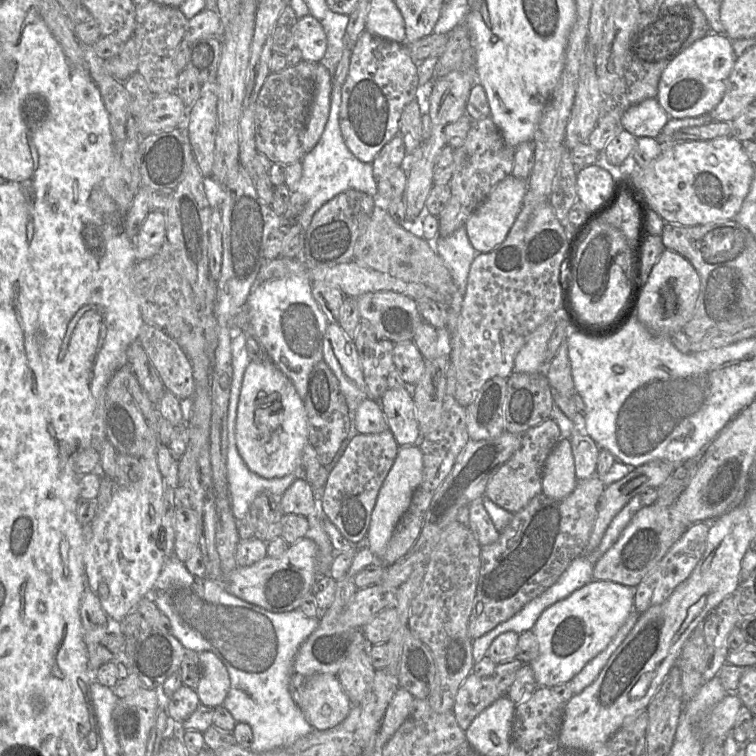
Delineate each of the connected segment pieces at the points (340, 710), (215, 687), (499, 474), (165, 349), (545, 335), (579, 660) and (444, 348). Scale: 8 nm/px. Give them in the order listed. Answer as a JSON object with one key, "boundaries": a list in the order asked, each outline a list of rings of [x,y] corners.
{"boundaries":[[[[316,674],[310,677],[302,696],[302,712],[316,731],[326,731],[341,724],[352,704],[337,676]]],[[[200,652],[198,656],[202,666],[202,676],[195,691],[200,704],[212,708],[222,706],[230,690],[228,671],[213,652]]],[[[553,418],[524,432],[521,435],[519,449],[489,480],[485,496],[511,513],[520,511],[533,497],[542,493],[541,480],[544,464],[561,439],[561,431]]],[[[147,324],[141,327],[138,342],[150,359],[165,390],[174,394],[179,400],[192,398],[193,369],[180,346],[164,331]]],[[[551,317],[528,336],[515,357],[514,372],[538,373],[546,368],[548,342],[556,326],[557,318]]],[[[592,580],[542,612],[531,629],[539,645],[538,655],[530,663],[538,687],[552,688],[571,681],[591,659],[608,646],[634,609],[634,589],[612,581]]],[[[422,322],[416,330],[413,342],[426,361],[440,356],[448,357],[451,352],[451,335],[447,327],[435,329]]]]}

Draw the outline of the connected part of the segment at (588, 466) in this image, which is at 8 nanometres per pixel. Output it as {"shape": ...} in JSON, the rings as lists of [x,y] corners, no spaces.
{"shape":[[[576,431],[569,440],[571,442],[575,473],[578,481],[595,475],[601,448],[584,431]]]}

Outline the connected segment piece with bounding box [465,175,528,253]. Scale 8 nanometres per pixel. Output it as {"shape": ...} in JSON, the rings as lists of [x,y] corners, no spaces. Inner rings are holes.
{"shape":[[[509,175],[496,185],[485,201],[467,220],[466,232],[470,243],[478,253],[491,252],[506,239],[522,209],[527,190],[527,180]]]}

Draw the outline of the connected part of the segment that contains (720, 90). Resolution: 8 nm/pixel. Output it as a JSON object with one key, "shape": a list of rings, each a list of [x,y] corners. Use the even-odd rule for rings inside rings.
{"shape":[[[709,32],[677,55],[664,69],[657,100],[670,118],[695,117],[710,113],[721,101],[737,56],[725,34]]]}

